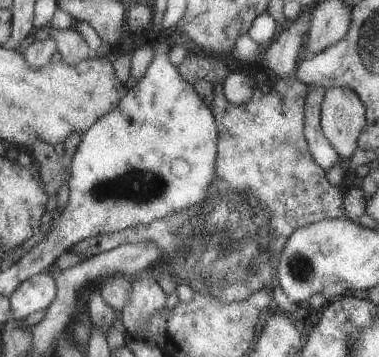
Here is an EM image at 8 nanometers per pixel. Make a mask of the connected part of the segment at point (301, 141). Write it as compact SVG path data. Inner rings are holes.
M295 77L287 78L277 78L272 82L269 91L256 90L254 86L254 96L251 97L245 104L231 104L223 94L222 82L215 86L213 89L213 101L211 102L210 109L215 115L217 130L218 130L218 145L215 157L215 168L214 177L209 185L208 193L206 199L191 207L190 209L181 211L179 214L173 213L172 215L163 217L158 221L150 222L146 225L135 225L131 228L121 229L120 231L115 231L114 233L95 235L89 238L85 238L78 243L75 243L71 251L75 254L87 257L92 257L101 253L106 253L116 246L125 243L140 243L140 242L152 242L154 246L157 246L160 250L160 258L158 264L166 265L167 270L174 276L174 281L176 284L189 285L195 293L205 293L206 295L211 295L213 298L220 299L224 303L239 302L249 298L252 294L255 294L259 289L263 287L275 288L277 286L277 281L275 280L276 272L276 259L283 250L287 239L290 234L297 230L298 228L304 227L305 225L310 225L311 223L316 223L325 219L336 219L339 217L344 217L343 206L343 189L341 186L338 188L333 188L333 185L329 183L329 180L325 176L326 169L322 169L312 157L311 151L308 147L307 139L304 133L305 115L304 115L304 102L308 93L308 86Z

